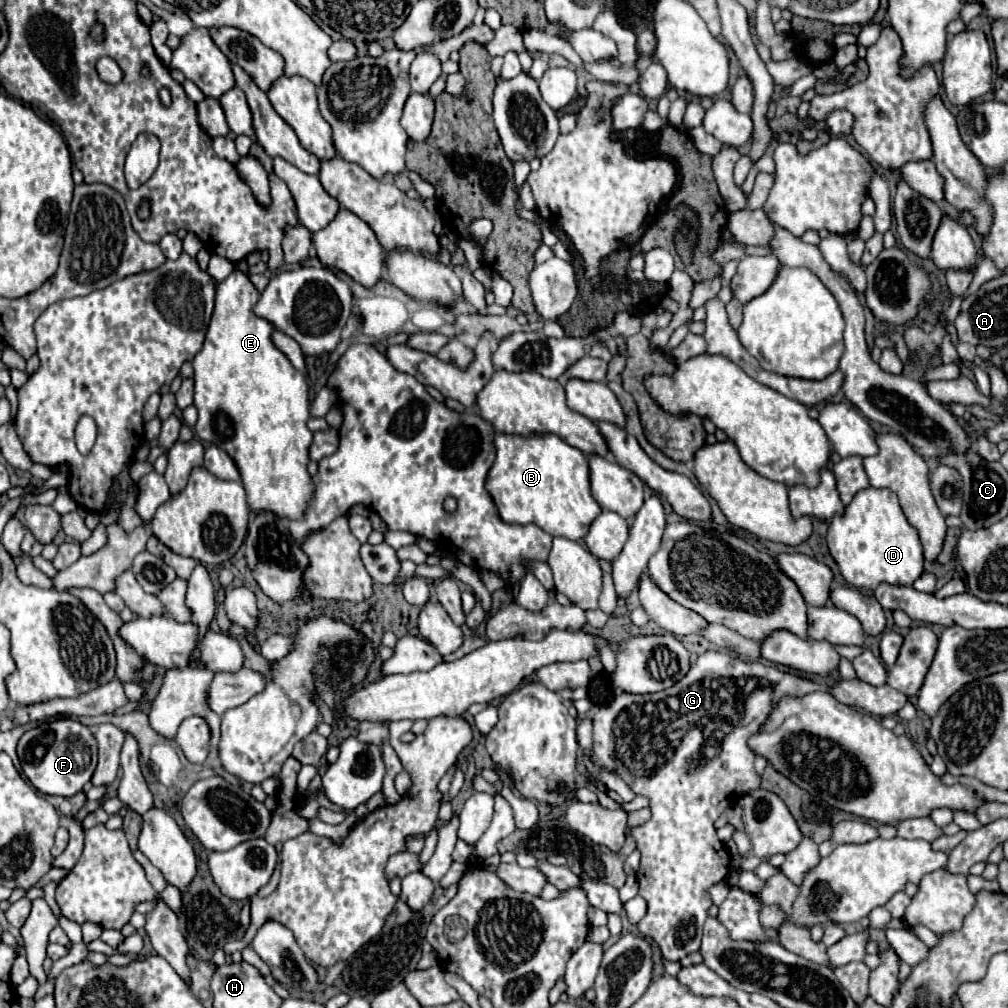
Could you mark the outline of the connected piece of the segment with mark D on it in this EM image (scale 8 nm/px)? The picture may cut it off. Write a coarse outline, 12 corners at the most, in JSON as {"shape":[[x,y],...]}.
{"shape":[[863,488],[827,548],[855,588],[911,586],[923,550],[897,496]]}

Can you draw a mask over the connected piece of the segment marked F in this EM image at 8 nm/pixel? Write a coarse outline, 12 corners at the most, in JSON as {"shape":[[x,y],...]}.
{"shape":[[71,718],[17,744],[39,792],[69,798],[95,772],[97,740]]}

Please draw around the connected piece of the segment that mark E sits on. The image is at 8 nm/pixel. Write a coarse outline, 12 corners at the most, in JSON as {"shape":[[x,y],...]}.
{"shape":[[243,272],[217,286],[193,358],[195,434],[247,506],[313,500],[309,388],[257,318]]}

